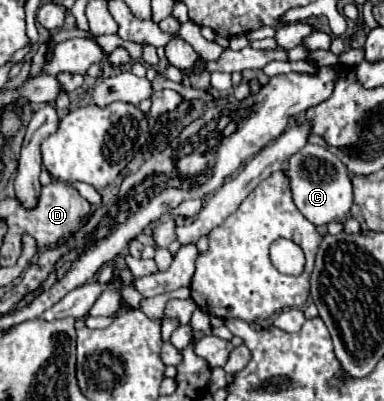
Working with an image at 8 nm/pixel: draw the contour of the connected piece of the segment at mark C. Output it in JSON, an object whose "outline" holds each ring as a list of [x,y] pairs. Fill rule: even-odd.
{"outline":[[[307,143],[303,147],[303,151],[297,151],[295,155],[291,155],[291,159],[287,161],[285,175],[291,183],[293,201],[295,201],[297,209],[313,225],[323,225],[333,219],[347,219],[349,217],[349,209],[353,203],[351,177],[349,177],[347,167],[341,163],[341,159],[335,153],[331,153],[327,147]]]}

